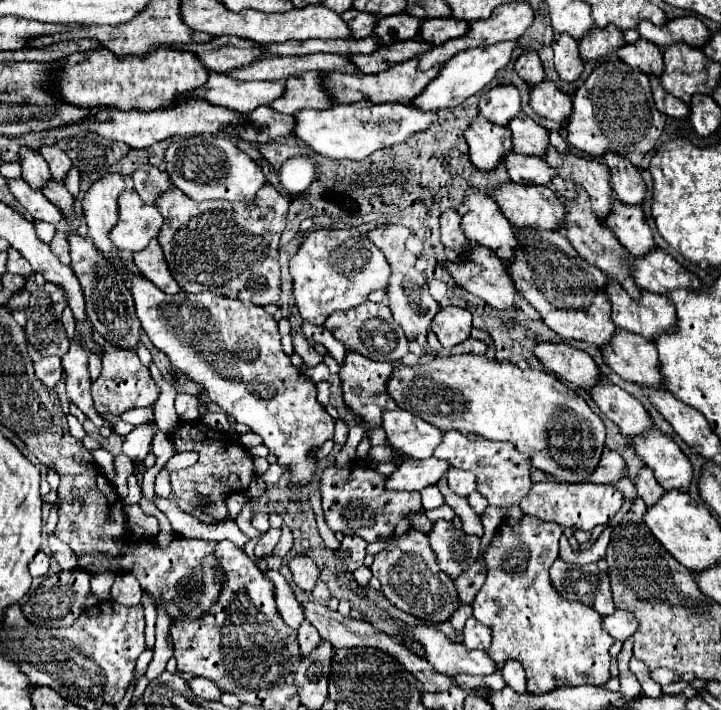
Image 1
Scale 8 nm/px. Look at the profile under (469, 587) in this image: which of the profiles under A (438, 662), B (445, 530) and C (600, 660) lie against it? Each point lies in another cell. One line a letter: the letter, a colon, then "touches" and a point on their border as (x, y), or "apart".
A: apart
B: touches (465, 570)
C: touches (484, 581)

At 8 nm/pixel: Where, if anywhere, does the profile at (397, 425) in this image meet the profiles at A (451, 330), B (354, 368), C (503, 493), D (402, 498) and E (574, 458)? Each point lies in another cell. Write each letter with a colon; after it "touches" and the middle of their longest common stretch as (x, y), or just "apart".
A: apart
B: touches (383, 410)
C: touches (438, 443)
D: apart
E: touches (421, 418)

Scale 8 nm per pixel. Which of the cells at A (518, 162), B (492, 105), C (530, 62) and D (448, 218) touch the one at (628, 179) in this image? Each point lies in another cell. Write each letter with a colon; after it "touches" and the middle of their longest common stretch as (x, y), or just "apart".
A: apart
B: apart
C: apart
D: apart

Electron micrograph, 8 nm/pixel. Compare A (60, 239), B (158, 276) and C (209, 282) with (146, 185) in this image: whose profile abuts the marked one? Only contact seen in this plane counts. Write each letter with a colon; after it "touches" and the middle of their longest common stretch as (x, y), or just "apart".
A: apart
B: apart
C: touches (163, 194)

